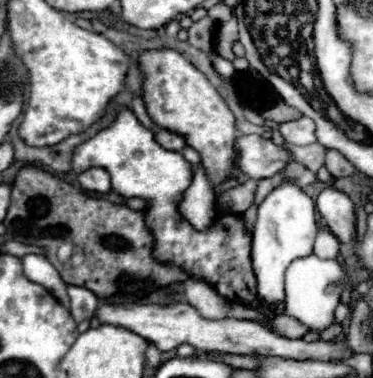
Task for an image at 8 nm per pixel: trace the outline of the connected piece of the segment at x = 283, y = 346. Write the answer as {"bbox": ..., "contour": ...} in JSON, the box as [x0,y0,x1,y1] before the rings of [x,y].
{"bbox":[95,301,351,361],"contour":[[[187,301],[173,303],[169,307],[159,305],[103,305],[97,309],[95,317],[101,323],[125,327],[147,341],[155,343],[161,351],[177,349],[181,343],[193,345],[197,351],[217,351],[217,353],[235,353],[235,355],[265,355],[265,357],[283,357],[283,359],[317,359],[317,361],[331,361],[339,357],[349,357],[351,353],[341,343],[325,343],[313,341],[307,343],[303,339],[287,339],[267,331],[263,325],[255,321],[241,321],[241,319],[207,319],[203,317],[193,305]]]}

